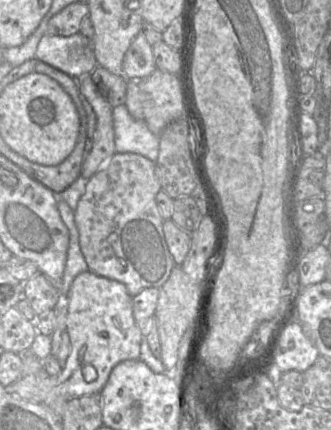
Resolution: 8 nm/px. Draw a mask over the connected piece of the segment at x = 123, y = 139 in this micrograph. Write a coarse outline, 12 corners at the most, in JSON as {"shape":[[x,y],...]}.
{"shape":[[125,105],[112,109],[116,153],[156,162],[159,136]]}

